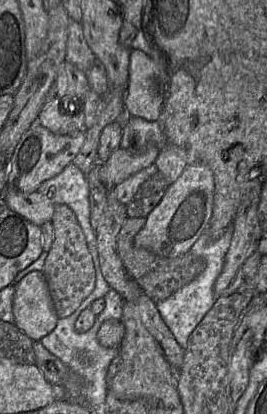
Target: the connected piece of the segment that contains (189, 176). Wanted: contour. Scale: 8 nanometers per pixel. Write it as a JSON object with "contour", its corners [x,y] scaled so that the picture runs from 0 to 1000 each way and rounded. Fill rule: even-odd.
{"contour":[[[708,396],[640,444],[596,493],[547,524],[547,539],[506,570],[513,597],[596,618],[663,621],[704,609],[775,556],[801,490],[801,425],[764,396]]]}

